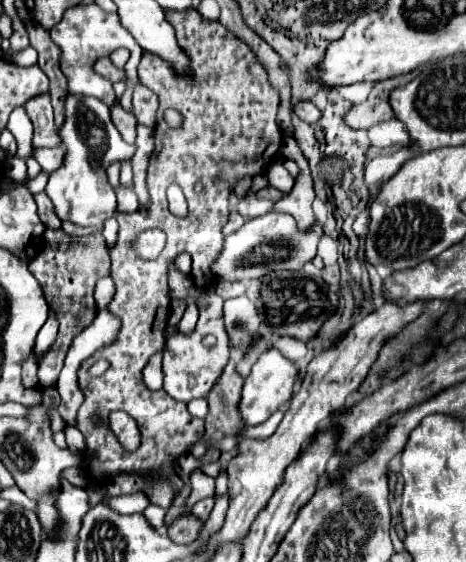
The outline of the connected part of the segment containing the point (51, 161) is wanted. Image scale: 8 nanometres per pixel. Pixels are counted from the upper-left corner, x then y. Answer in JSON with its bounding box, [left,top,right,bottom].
[32,146,64,172]

